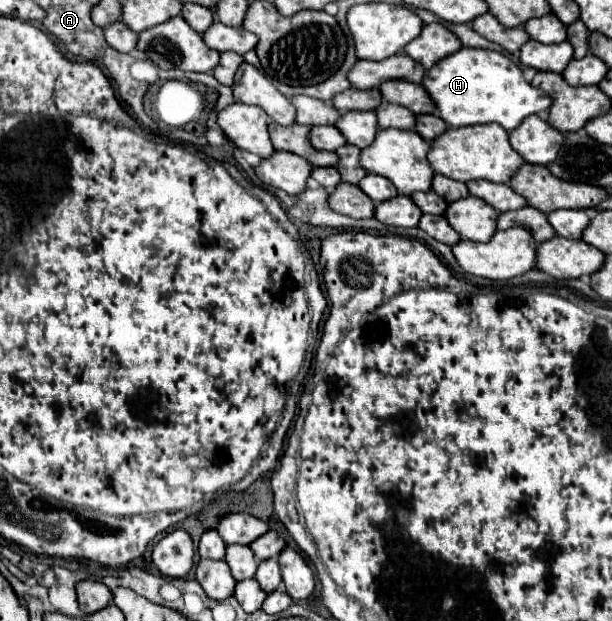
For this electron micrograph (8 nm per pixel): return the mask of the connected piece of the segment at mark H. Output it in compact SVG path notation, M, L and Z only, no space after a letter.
M462 47L454 55L444 57L426 71L422 83L436 103L436 113L448 127L466 127L480 123L500 123L506 131L516 129L524 117L550 109L552 99L530 85L520 67L506 55L490 49Z

